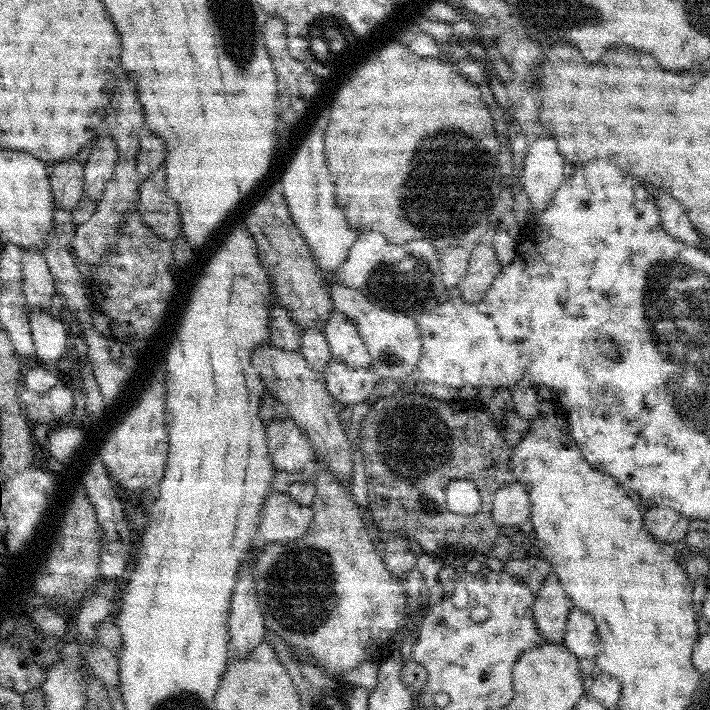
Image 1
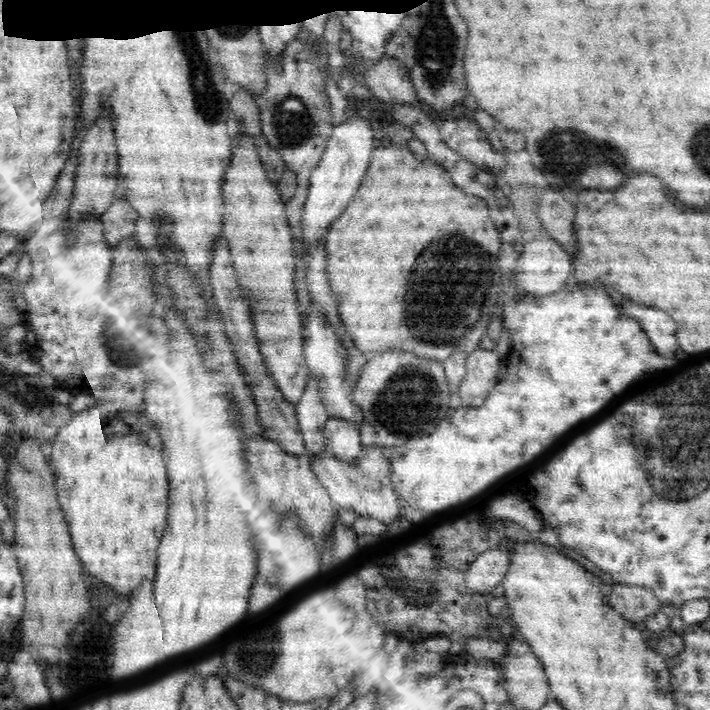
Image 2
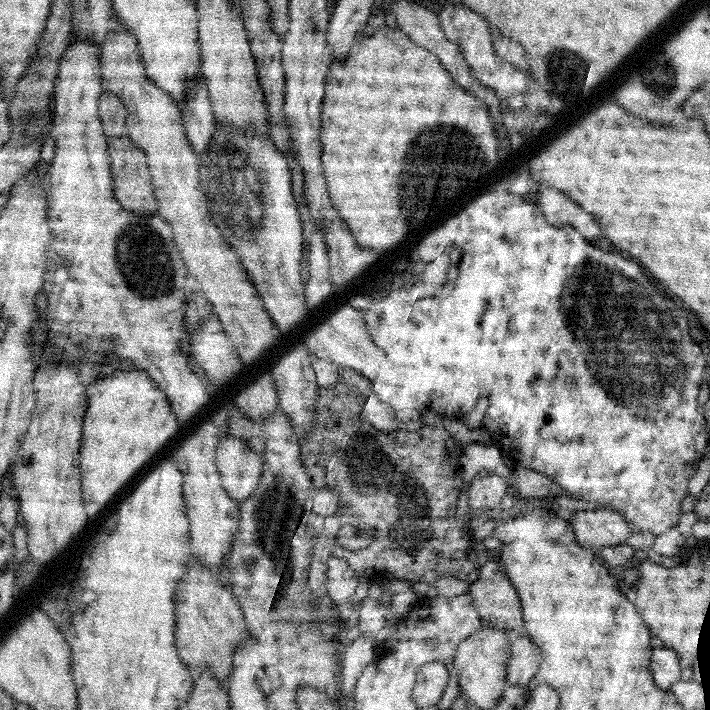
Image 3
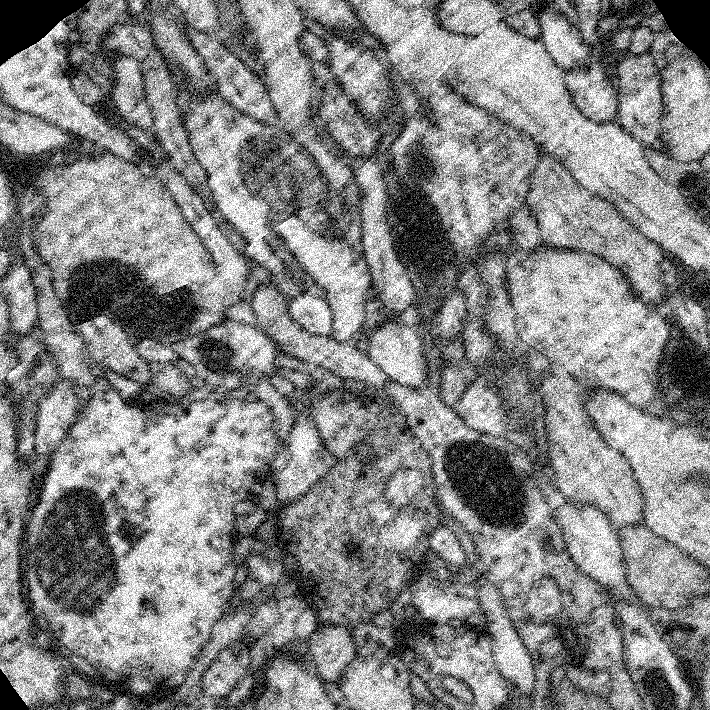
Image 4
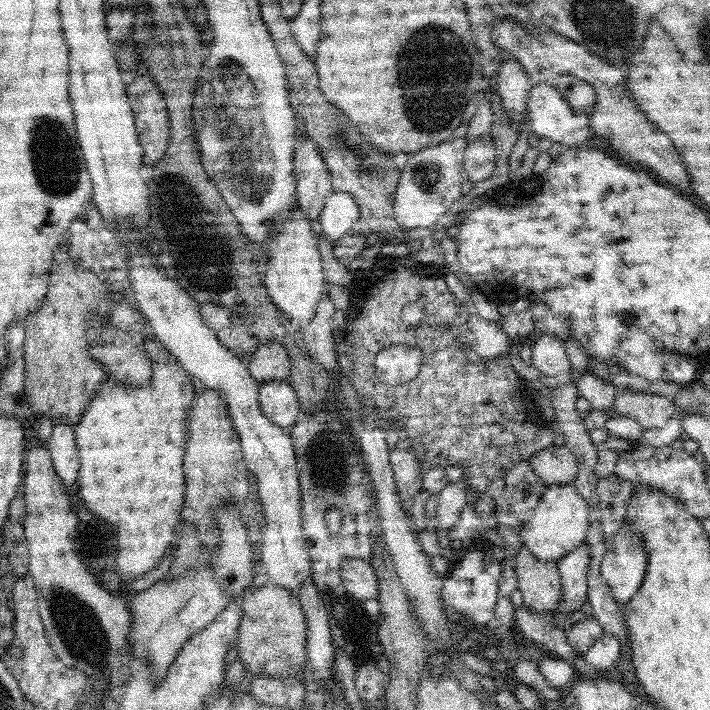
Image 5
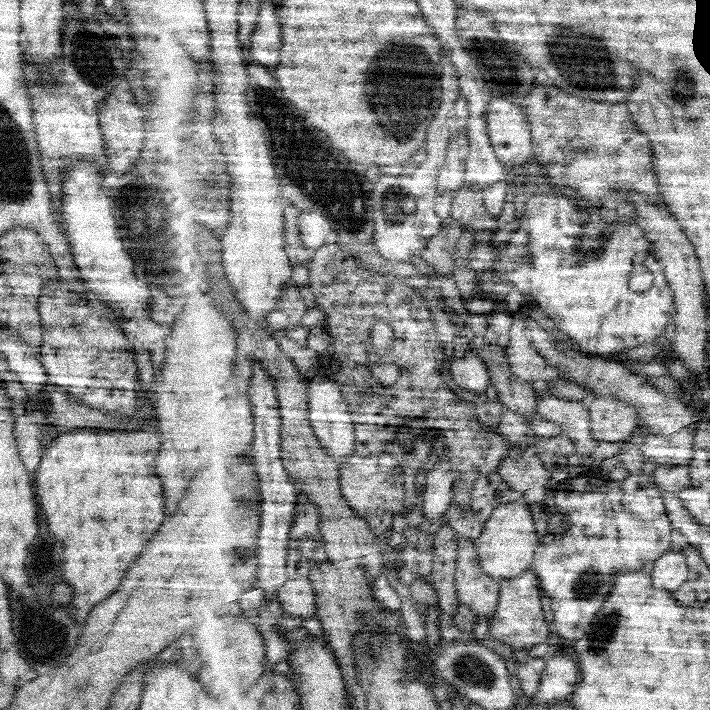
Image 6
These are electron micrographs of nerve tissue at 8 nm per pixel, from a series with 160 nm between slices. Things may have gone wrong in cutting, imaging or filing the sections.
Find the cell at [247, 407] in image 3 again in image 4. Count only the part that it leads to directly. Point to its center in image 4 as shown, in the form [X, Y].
[397, 349]

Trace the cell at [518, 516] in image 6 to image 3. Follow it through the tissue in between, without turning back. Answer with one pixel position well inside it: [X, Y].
[479, 660]

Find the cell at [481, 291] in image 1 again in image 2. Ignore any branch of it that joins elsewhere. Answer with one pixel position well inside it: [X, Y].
[481, 366]

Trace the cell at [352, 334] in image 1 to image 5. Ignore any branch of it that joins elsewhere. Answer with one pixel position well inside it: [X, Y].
[339, 214]

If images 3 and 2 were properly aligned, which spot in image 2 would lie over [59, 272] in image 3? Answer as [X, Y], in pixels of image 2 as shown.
[44, 311]

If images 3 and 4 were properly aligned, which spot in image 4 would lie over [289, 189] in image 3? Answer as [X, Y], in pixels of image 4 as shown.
[247, 227]

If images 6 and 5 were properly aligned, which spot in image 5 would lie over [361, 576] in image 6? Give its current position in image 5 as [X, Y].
[414, 537]

